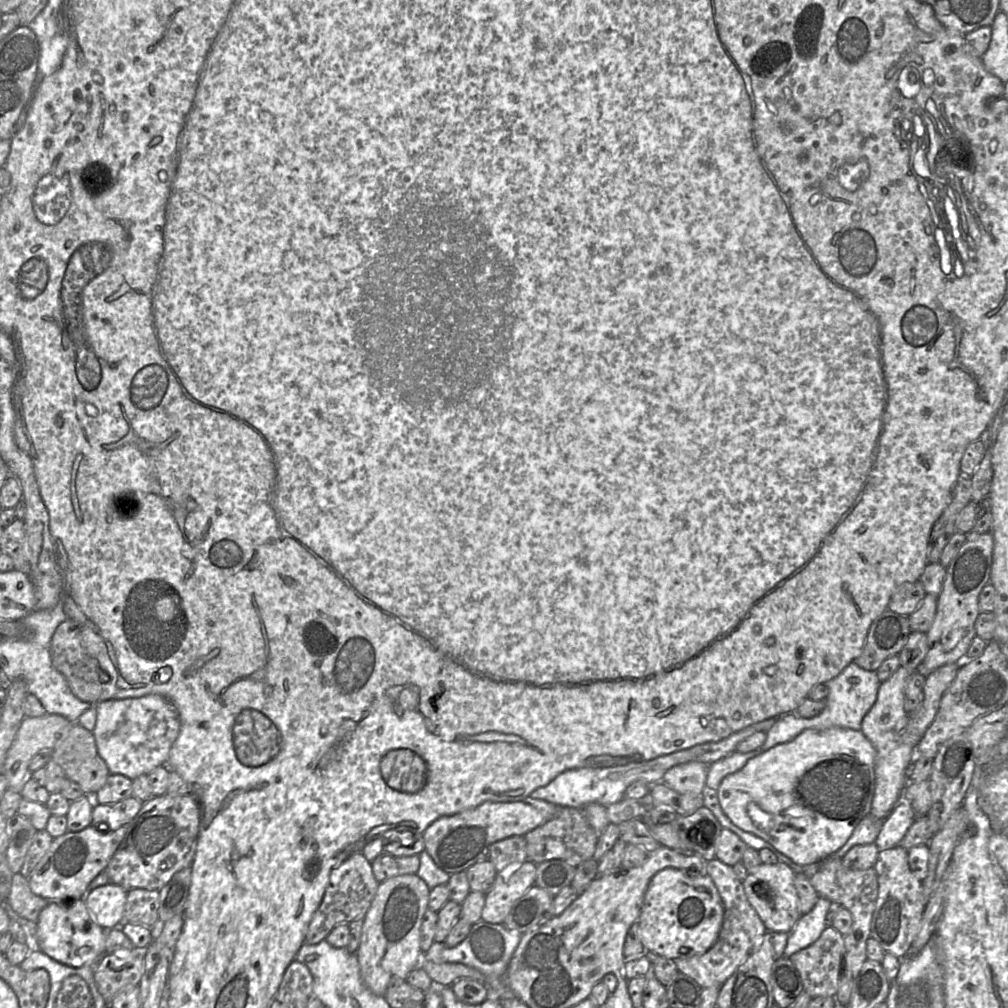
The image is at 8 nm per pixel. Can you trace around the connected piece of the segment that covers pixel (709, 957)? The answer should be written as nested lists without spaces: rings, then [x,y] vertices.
[[[714,858],[707,862],[706,874],[712,878],[723,903],[724,915],[719,936],[705,953],[674,960],[678,972],[691,977],[702,988],[721,987],[737,968],[748,959],[767,932],[763,921],[749,903],[742,881],[738,879],[732,866]]]

